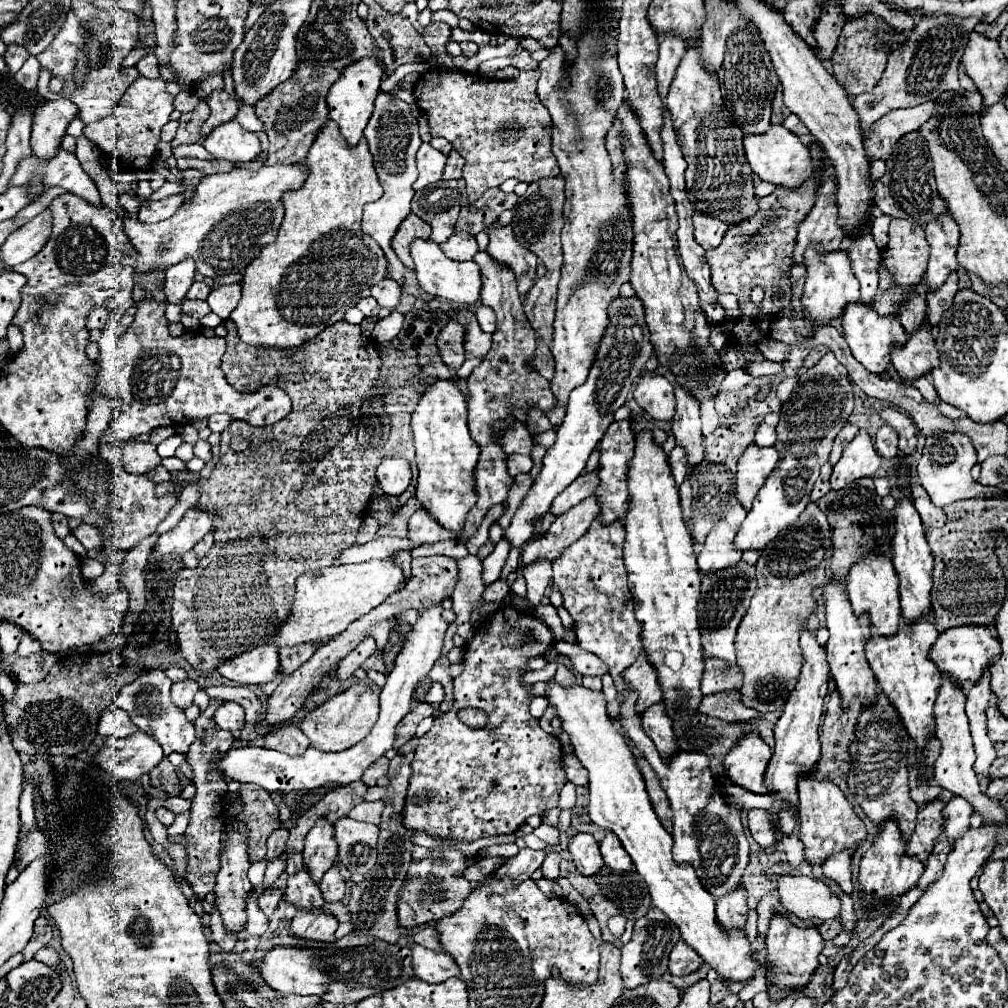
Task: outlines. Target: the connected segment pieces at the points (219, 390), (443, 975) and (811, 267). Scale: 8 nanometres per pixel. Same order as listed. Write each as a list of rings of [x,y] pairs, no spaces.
[[[155,299],[137,305],[135,321],[125,333],[117,339],[101,337],[97,343],[101,349],[101,373],[93,397],[105,393],[119,403],[119,415],[101,437],[101,443],[127,441],[141,433],[151,433],[151,429],[161,425],[185,425],[215,413],[227,413],[231,419],[245,419],[251,425],[263,427],[277,423],[291,409],[289,395],[279,387],[267,385],[255,393],[239,393],[227,383],[221,371],[221,357],[225,353],[223,337],[205,337],[197,331],[187,331],[181,335],[179,347],[179,341],[173,341],[167,329],[165,303],[157,303]]]
[[[413,943],[411,957],[415,975],[427,983],[441,983],[443,979],[459,977],[459,967],[455,967],[455,961],[445,951],[431,951]]]
[[[807,247],[805,251],[805,289],[803,289],[803,309],[805,315],[811,317],[819,325],[827,325],[833,317],[839,317],[843,313],[843,307],[847,303],[859,301],[859,281],[853,273],[851,259],[847,251],[829,251],[821,253],[819,247]]]

